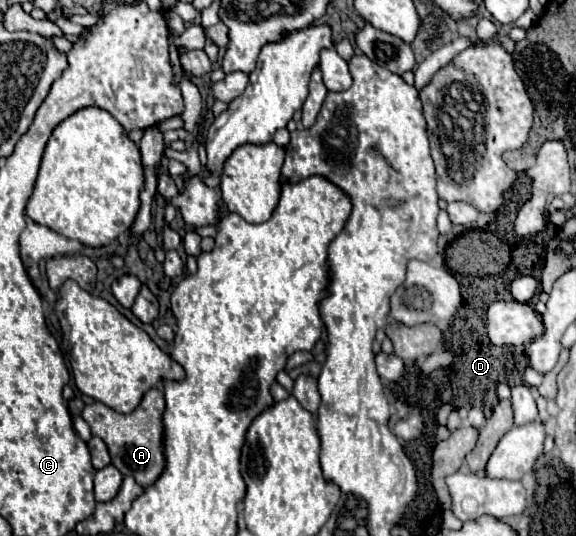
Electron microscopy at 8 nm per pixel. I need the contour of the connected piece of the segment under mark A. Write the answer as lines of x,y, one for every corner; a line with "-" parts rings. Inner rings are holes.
150,389
140,405
128,413
116,413
114,409
106,407
104,403
96,401
84,407
82,417
86,419
86,423
92,429
92,435
100,437
112,457
112,465
122,473
122,475
130,475
138,481
138,485
148,487
152,485
160,473
164,471
164,453
162,453
162,411
164,411
164,393
160,389

